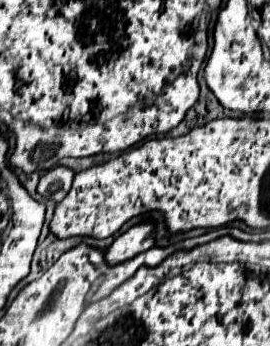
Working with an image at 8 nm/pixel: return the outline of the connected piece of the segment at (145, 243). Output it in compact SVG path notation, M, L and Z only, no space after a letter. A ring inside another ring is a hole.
M142 222L120 234L112 246L106 250L104 258L108 266L116 266L120 262L126 262L140 252L146 252L154 246L154 226L152 222Z

